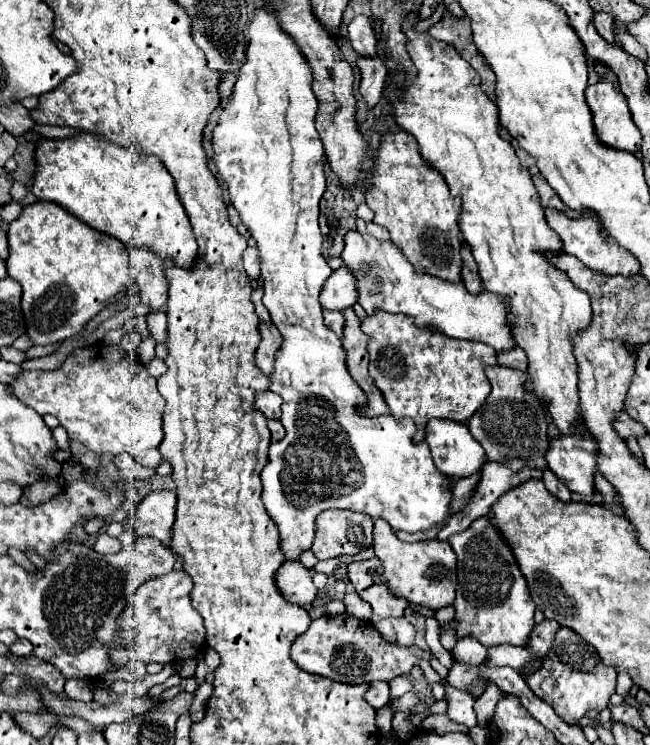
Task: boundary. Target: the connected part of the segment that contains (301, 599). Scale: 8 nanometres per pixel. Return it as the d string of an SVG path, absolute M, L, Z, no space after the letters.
M284 561L284 565L278 569L276 585L288 601L302 607L308 607L318 595L310 571L300 561Z

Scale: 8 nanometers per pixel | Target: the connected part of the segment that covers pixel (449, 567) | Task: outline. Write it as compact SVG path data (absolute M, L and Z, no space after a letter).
M374 517L372 521L374 521L374 553L382 561L384 567L382 575L388 579L388 587L396 595L430 609L452 605L456 587L456 553L452 551L450 543L438 539L406 543L396 537L388 521L380 517Z

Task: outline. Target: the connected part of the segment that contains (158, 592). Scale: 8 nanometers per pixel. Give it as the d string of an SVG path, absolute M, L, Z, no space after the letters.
M172 569L170 573L152 577L140 585L140 589L132 595L126 611L118 617L120 639L110 651L110 661L116 669L124 667L130 657L144 663L156 661L166 665L174 663L176 657L180 661L194 659L202 651L206 643L206 631L202 617L198 615L198 611L194 611L190 601L192 587L194 583L184 569Z

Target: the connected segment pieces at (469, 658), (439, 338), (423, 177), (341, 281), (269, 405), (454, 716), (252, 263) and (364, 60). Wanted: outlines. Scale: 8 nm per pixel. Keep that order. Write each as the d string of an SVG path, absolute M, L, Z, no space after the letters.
M470 635L462 637L450 653L456 661L468 663L468 665L484 665L484 657L486 657L484 645L480 645L480 641L476 641L476 637L470 637Z
M386 311L366 317L362 329L372 335L368 347L370 375L394 417L410 417L418 429L426 429L426 423L434 417L466 423L484 405L490 393L484 367L496 365L496 353L490 345L450 339L436 331L418 329L412 317Z
M398 131L382 137L372 179L366 187L366 203L374 211L374 221L390 231L390 241L404 251L414 269L458 283L462 273L462 239L458 229L462 200L450 197L442 173L424 161L418 141L410 133Z
M340 267L336 269L324 283L320 293L322 309L346 309L356 303L356 281L352 281L352 273Z
M260 391L260 393L256 393L256 401L254 403L256 403L256 409L260 413L264 413L268 419L278 419L280 417L282 401L280 401L280 397L276 393Z
M442 681L442 687L446 689L446 703L448 703L448 717L454 723L462 723L468 729L472 729L476 725L476 713L474 713L474 697L452 687L450 683Z
M248 247L242 255L244 259L244 269L248 273L248 277L254 281L260 277L260 263L258 263L258 249L256 247Z
M374 55L374 57L358 57L356 65L358 65L360 73L362 73L360 93L366 99L368 107L372 107L372 105L378 103L378 99L382 95L388 69L386 69L384 61L378 55Z

